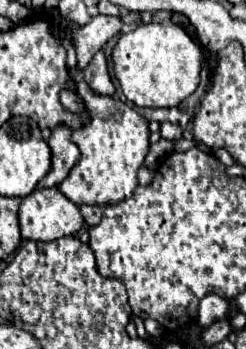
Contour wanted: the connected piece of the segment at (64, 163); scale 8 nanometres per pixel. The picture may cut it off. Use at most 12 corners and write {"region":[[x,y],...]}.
{"region":[[58,125],[48,145],[52,169],[36,189],[60,185],[78,163],[72,129]]}

